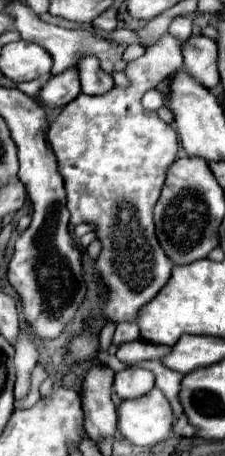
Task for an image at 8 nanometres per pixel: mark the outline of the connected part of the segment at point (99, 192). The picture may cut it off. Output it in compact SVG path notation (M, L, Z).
M167 33L159 43L151 45L139 59L127 65L125 69L125 75L129 79L127 87L115 85L111 93L103 97L89 97L81 93L73 103L69 103L57 115L57 119L49 125L49 133L47 133L47 139L57 157L59 173L63 177L63 185L67 191L67 209L71 213L69 223L95 225L97 239L101 241L97 273L99 273L99 281L107 291L103 315L111 323L135 321L133 317L137 317L137 311L147 301L151 301L171 277L173 261L165 257L165 251L157 241L155 225L153 225L153 207L165 183L165 173L171 167L171 163L177 159L179 143L177 143L177 133L171 129L171 125L163 123L155 111L143 109L141 97L145 91L155 89L165 77L169 77L173 71L177 71L183 65L181 43L183 41Z

